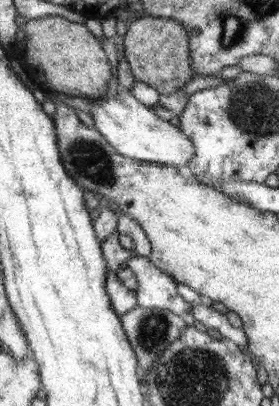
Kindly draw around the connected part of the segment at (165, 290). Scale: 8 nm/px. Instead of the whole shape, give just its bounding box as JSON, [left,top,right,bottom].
[127,255,193,315]

